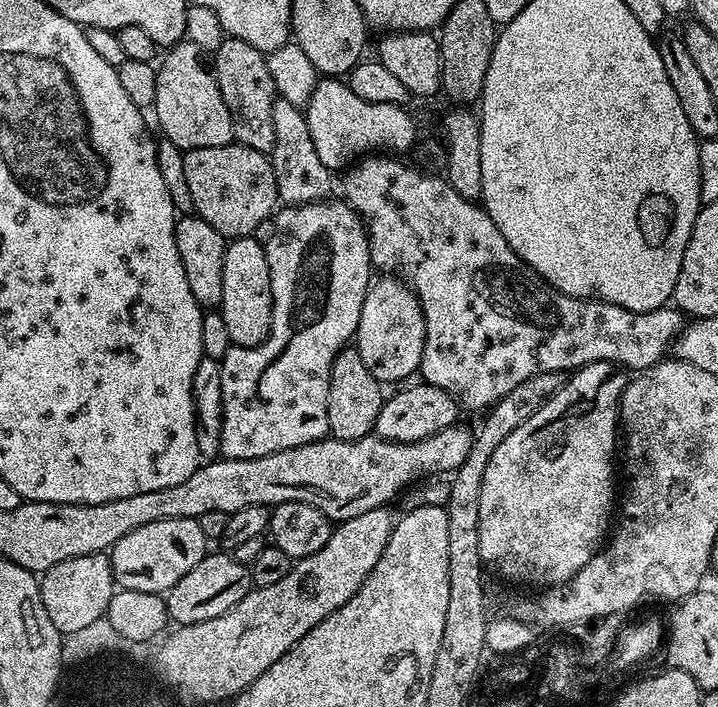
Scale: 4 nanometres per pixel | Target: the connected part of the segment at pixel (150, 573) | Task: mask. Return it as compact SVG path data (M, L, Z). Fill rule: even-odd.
M170 518L169 520L159 520L150 522L146 526L138 526L138 530L130 530L110 550L112 562L112 578L120 588L126 590L146 590L147 592L158 592L166 594L182 578L182 574L190 574L198 562L209 551L210 541L202 534L202 526L199 520L190 518Z

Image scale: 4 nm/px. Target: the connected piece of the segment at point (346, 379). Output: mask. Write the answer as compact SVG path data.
M355 347L341 349L331 367L330 392L327 394L327 424L331 437L352 441L371 435L386 399L382 388L381 381L374 378Z

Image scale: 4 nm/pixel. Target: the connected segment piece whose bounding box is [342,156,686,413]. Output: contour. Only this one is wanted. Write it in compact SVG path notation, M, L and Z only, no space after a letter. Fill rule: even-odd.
M367 156L357 161L345 173L347 176L344 180L344 193L342 194L346 202L364 221L364 227L368 230L368 245L370 246L373 269L392 270L392 267L397 264L401 272L399 272L399 275L410 281L416 297L420 299L422 314L424 315L424 349L422 350L418 372L419 375L424 375L421 376L423 383L438 386L449 392L450 395L455 396L461 409L468 411L469 408L472 412L481 411L480 413L483 413L506 394L510 394L510 390L514 390L514 386L518 386L518 382L526 382L526 378L530 378L539 372L568 374L571 373L571 368L580 368L583 364L594 363L595 360L613 360L616 364L625 364L628 368L636 368L632 370L643 370L653 368L669 355L672 345L676 343L676 337L679 336L686 323L685 313L681 312L679 308L665 306L655 308L649 312L631 312L622 306L614 306L605 300L579 300L577 296L562 294L556 288L552 288L539 279L536 271L530 266L526 266L526 262L522 262L522 258L518 258L518 254L514 254L514 250L510 250L510 242L506 242L506 238L502 238L502 230L498 230L498 226L494 226L490 214L477 201L462 198L462 194L458 194L453 187L449 186L447 179L439 175L414 166L410 168L386 157Z

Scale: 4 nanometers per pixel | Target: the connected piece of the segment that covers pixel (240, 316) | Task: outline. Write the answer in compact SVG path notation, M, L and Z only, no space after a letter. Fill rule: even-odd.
M253 235L239 236L224 249L222 298L218 311L226 322L226 330L230 330L230 338L235 347L253 348L272 333L272 291L268 250Z

